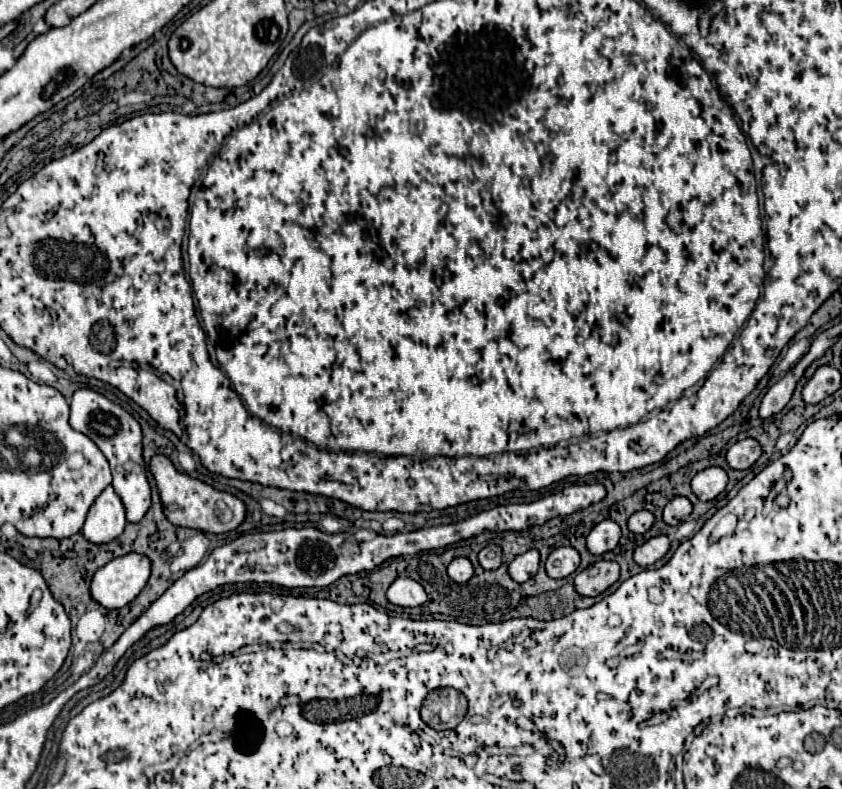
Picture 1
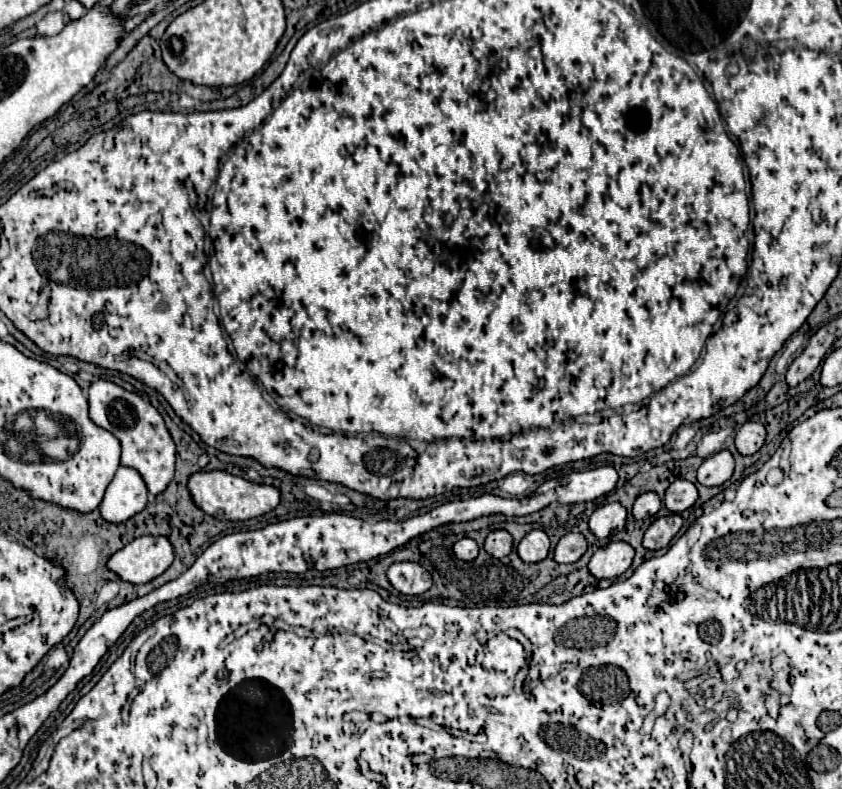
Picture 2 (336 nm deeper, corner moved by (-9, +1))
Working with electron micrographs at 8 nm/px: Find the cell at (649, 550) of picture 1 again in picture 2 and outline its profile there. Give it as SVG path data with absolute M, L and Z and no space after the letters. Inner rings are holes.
M669 514L669 516L661 516L657 518L647 530L645 530L645 536L643 536L643 546L647 550L661 550L665 548L671 538L679 532L683 524L683 518L679 514Z

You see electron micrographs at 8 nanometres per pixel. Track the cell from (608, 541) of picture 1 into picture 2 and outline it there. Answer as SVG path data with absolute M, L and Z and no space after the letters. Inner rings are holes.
M609 502L589 516L589 528L597 538L609 538L625 526L625 516L627 512L619 502Z

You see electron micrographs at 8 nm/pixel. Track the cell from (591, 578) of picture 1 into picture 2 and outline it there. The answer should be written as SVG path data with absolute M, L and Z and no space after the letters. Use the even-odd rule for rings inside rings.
M609 542L599 548L589 560L589 572L595 578L617 578L621 576L633 562L635 550L627 542Z

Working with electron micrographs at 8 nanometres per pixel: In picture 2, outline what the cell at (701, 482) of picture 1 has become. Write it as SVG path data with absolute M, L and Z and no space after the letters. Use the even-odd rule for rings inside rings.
M721 450L703 460L697 470L697 482L703 486L721 486L733 474L733 456L729 450Z

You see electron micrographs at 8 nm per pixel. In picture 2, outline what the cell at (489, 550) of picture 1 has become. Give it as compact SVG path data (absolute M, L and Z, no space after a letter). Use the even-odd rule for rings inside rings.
M493 530L487 534L485 538L485 546L483 546L493 558L503 558L511 552L513 548L513 538L507 530Z

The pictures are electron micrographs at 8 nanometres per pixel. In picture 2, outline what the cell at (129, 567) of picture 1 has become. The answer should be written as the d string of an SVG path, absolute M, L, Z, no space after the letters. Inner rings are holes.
M139 536L117 550L107 566L131 584L145 584L163 574L173 562L173 546L165 536Z

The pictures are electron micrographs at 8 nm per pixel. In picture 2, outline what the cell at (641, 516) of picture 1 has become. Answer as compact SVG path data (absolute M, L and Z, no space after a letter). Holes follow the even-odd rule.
M645 492L645 494L639 494L635 504L633 504L633 516L635 520L645 520L649 516L655 516L661 508L661 500L655 492Z

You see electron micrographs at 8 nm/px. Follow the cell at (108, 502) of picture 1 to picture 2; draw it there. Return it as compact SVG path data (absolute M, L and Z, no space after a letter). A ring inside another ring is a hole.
M119 466L115 478L105 490L105 498L99 506L101 516L107 522L127 522L137 510L147 504L147 484L135 468Z

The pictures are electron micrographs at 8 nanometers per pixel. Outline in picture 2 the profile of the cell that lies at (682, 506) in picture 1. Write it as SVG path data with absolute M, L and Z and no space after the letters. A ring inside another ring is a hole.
M675 480L669 484L665 492L665 506L669 512L679 514L687 508L691 508L697 500L697 488L689 480Z

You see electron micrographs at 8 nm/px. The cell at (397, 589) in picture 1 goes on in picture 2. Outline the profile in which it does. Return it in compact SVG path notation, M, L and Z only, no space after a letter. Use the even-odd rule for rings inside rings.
M395 562L387 570L389 582L401 592L419 596L431 588L431 574L417 562Z

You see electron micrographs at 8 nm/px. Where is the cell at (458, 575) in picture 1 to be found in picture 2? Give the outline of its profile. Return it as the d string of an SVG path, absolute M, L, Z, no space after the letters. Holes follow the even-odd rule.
M461 538L461 540L457 540L455 546L453 546L453 550L455 550L457 558L465 558L465 560L477 558L477 552L479 552L477 542L473 538Z

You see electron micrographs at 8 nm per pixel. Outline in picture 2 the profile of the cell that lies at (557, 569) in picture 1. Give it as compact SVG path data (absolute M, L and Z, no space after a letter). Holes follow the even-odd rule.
M569 532L561 536L561 540L557 542L555 560L559 564L571 564L571 562L577 562L585 554L585 550L587 550L585 536L579 532Z

